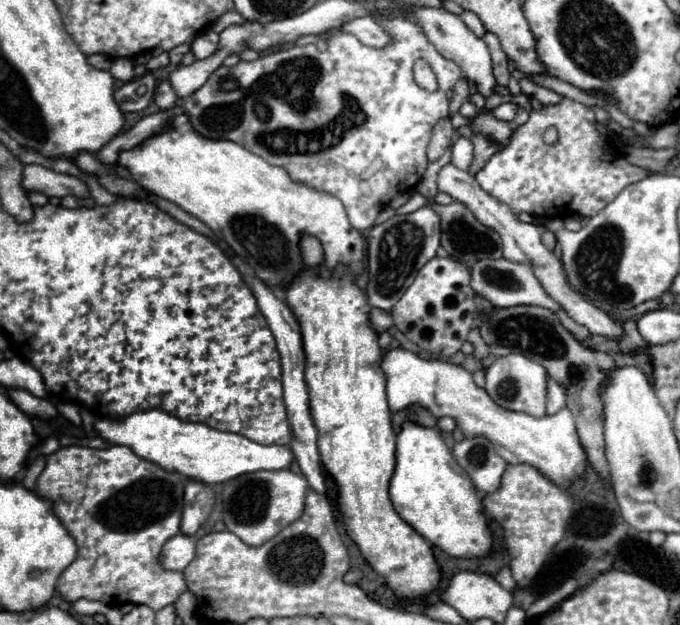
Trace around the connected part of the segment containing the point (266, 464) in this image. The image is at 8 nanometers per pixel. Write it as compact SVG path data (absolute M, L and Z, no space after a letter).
M160 409L138 411L128 415L126 419L98 419L96 431L100 437L114 445L126 445L142 459L148 459L166 471L182 473L184 477L216 485L230 479L236 479L254 471L280 471L290 469L294 463L294 453L286 445L260 445L256 441L246 439L238 433L226 433L212 429L204 423L188 423L176 419Z

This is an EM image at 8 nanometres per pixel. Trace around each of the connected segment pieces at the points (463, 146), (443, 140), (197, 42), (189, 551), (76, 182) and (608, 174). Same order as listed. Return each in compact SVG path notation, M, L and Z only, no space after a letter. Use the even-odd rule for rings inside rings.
M460 137L454 145L452 145L452 163L456 167L470 167L472 163L472 141L466 137Z
M442 119L438 121L438 125L434 127L434 135L432 141L428 145L428 159L436 161L442 157L442 153L452 145L452 135L454 135L454 127L450 123L450 119Z
M212 29L200 33L200 35L194 39L194 43L192 43L192 51L194 51L196 59L206 59L206 57L210 57L212 53L216 53L218 41L220 41L220 39L218 39L218 33L214 33Z
M178 533L170 541L166 541L160 561L166 569L184 571L188 563L194 559L194 551L196 551L196 539L190 535Z
M26 165L24 167L22 187L26 191L40 191L48 197L66 197L66 195L74 195L78 199L90 197L88 185L80 177L56 173L46 167L40 167L40 165Z
M562 97L560 103L540 111L532 109L530 119L516 127L508 147L492 155L476 173L476 181L484 191L510 205L514 213L530 213L534 217L592 217L604 209L624 187L638 183L648 175L646 169L630 165L624 153L608 149L608 141L596 129L594 111L578 101ZM548 127L558 129L558 141L546 145L542 135Z

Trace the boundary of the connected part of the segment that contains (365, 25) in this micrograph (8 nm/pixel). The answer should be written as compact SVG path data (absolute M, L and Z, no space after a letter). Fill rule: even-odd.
M360 17L342 27L344 31L356 35L368 47L386 47L392 43L392 37L378 25L374 17Z

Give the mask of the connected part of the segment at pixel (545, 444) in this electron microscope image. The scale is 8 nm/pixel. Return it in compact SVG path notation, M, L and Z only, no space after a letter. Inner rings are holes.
M402 347L384 353L382 371L388 381L388 405L392 411L400 411L412 403L418 403L430 409L436 419L446 415L454 417L464 437L486 437L506 463L528 463L554 483L572 481L586 469L586 451L580 445L568 407L556 415L546 415L540 419L526 413L508 411L496 405L484 389L476 387L472 373L460 365L436 359L424 361Z

